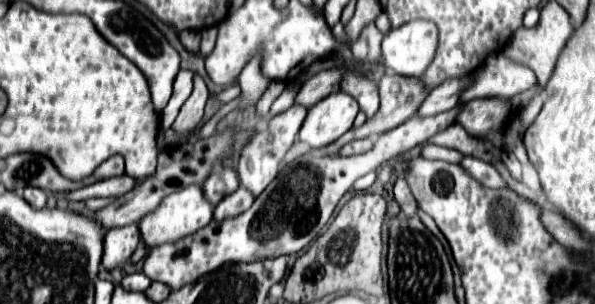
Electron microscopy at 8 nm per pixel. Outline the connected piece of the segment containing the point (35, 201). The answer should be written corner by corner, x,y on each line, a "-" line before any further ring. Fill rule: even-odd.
28,186
28,188
24,188
24,200
26,200
32,208
44,208
44,206
46,206
46,192
44,192
42,188

